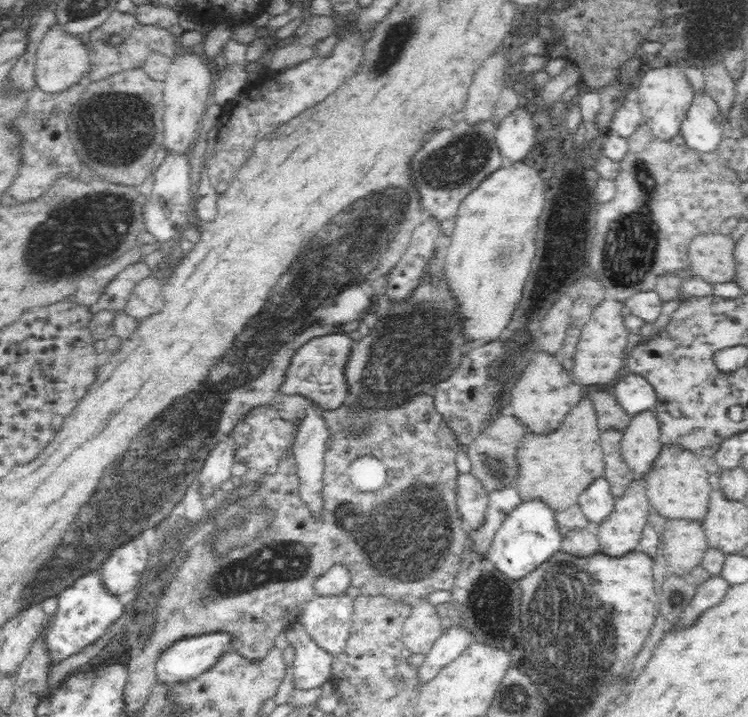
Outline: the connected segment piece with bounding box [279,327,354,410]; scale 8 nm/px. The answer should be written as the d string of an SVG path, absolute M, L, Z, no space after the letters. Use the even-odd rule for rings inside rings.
M349 327L340 329L336 333L310 339L301 346L292 358L286 380L279 390L284 394L306 395L312 398L322 410L339 408L344 397L347 396L347 390L344 390L343 366L347 352L354 342L354 338L348 336L348 333Z

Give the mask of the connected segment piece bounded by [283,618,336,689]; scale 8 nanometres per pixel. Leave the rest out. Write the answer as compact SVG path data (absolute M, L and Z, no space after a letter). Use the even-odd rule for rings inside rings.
M295 618L289 619L283 629L287 643L294 650L292 672L295 686L302 689L320 687L330 680L336 655L318 645Z

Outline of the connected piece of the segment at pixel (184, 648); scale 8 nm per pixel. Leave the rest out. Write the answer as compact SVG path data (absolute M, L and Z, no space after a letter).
M217 630L200 633L198 636L180 639L166 648L158 659L158 680L166 682L180 682L196 678L199 674L210 670L220 662L224 654L231 653L236 649L236 633L228 630Z

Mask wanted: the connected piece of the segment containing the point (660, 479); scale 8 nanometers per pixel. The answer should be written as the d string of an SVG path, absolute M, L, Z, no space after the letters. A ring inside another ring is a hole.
M663 445L660 457L656 460L654 468L646 477L645 490L651 506L658 510L660 514L668 516L668 518L702 522L706 518L711 493L713 492L710 485L710 471L706 466L705 459L700 455L696 455L694 451L682 445Z

